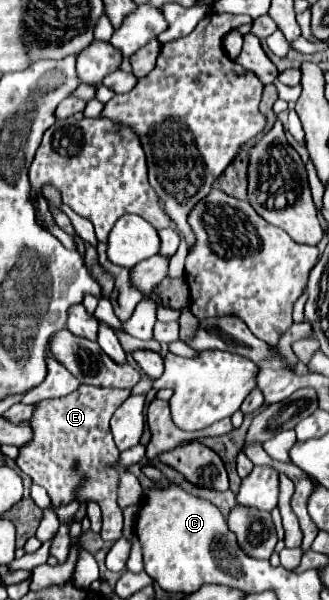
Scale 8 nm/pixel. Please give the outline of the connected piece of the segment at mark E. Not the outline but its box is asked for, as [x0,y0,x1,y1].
[17,385,131,541]

